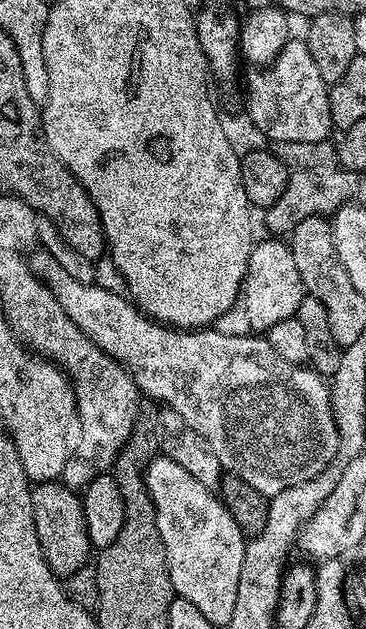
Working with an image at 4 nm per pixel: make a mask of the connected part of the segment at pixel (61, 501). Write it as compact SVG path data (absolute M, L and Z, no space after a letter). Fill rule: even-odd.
M61 481L35 483L31 486L32 521L36 521L36 537L40 537L40 549L44 549L44 561L56 577L76 573L87 566L86 559L92 554L88 529L84 521L81 498Z

